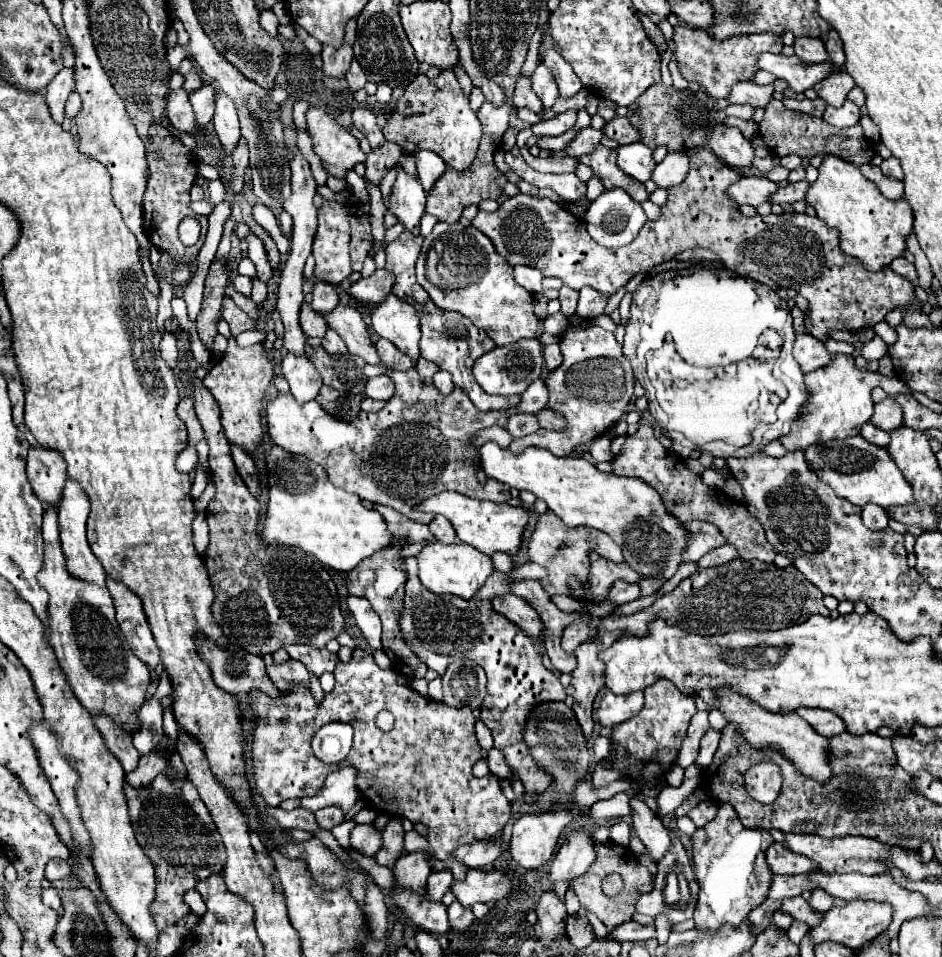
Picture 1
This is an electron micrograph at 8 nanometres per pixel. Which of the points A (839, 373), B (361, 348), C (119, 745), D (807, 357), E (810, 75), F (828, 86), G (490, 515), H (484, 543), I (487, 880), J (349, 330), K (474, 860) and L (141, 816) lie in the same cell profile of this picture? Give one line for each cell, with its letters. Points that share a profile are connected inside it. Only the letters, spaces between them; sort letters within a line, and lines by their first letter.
A
B J
C
D
E
F
G H
I
K
L

